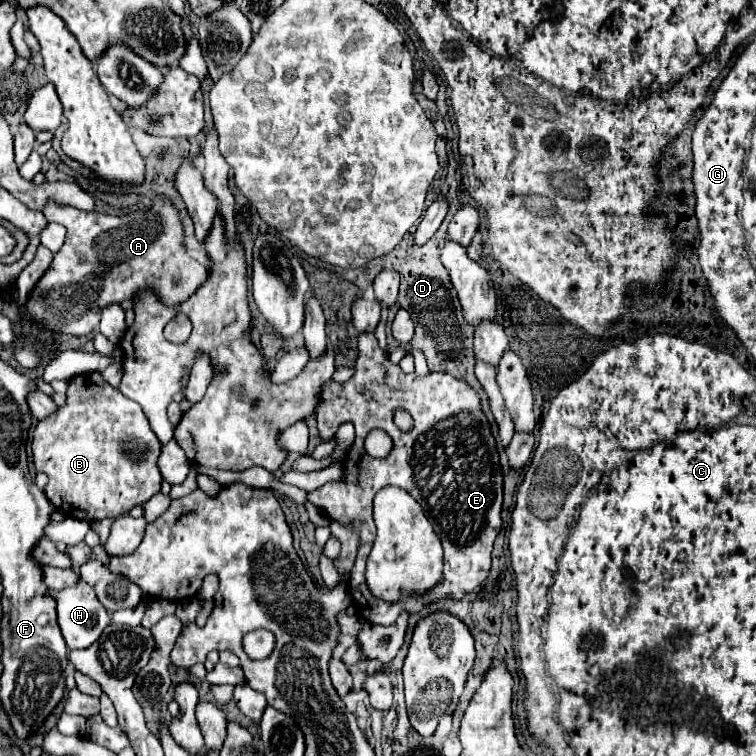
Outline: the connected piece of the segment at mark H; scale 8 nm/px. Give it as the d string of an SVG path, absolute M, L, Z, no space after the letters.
M85 582L61 592L51 590L51 594L57 600L57 622L69 650L91 646L111 622L109 612Z

